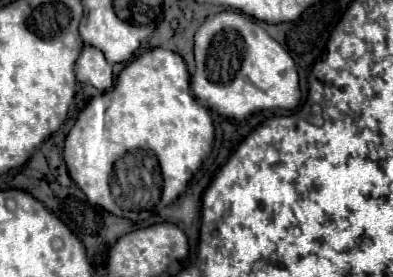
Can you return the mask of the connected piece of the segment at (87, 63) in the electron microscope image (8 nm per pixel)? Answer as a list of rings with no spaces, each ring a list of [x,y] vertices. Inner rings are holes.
[[[84,44],[80,58],[76,60],[76,78],[84,84],[92,84],[98,90],[112,86],[112,64],[104,58],[100,50]]]

